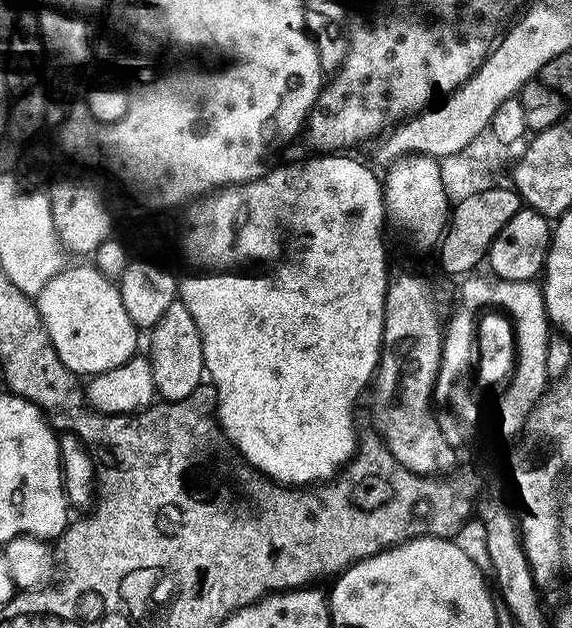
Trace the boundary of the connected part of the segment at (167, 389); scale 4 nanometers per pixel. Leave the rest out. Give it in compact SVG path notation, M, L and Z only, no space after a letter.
M181 301L173 302L150 329L148 357L152 364L152 375L158 395L167 402L186 399L205 378L205 357L202 350L202 336L194 317Z

